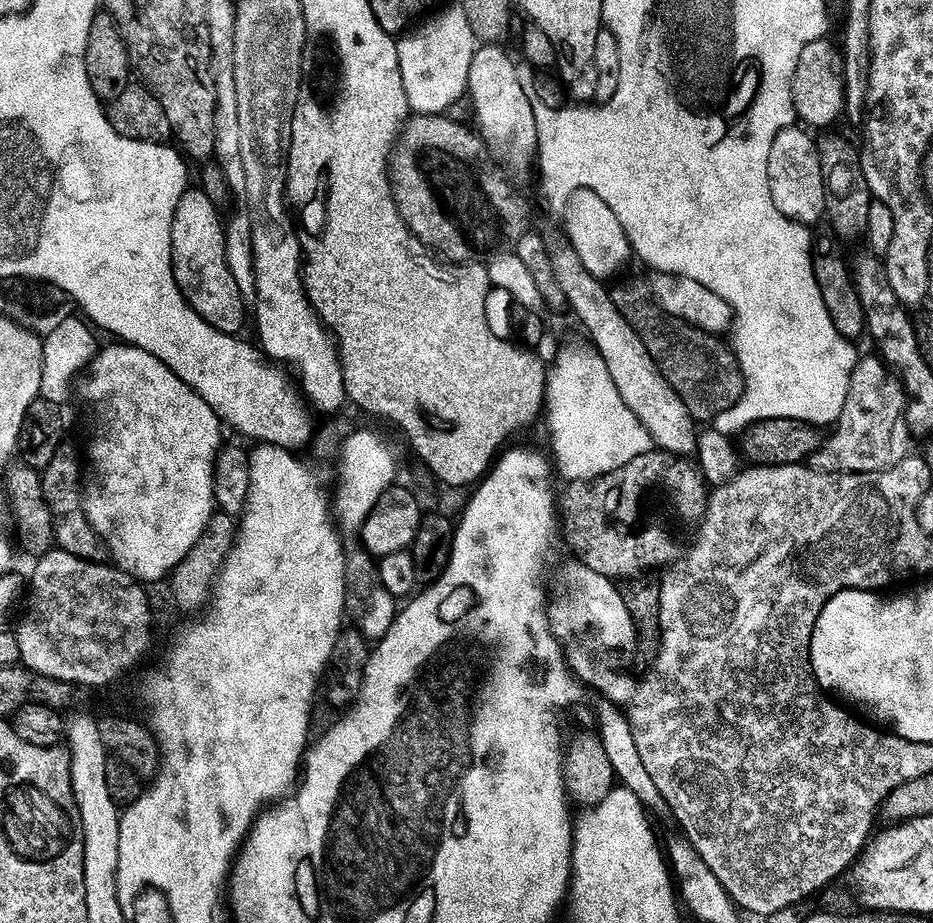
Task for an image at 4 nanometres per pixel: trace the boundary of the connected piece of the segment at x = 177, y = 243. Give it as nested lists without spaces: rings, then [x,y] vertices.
[[[199,186],[181,191],[172,219],[172,273],[185,300],[197,314],[223,332],[236,330],[244,320],[245,300],[230,274],[224,249],[222,216],[212,205],[213,197]]]

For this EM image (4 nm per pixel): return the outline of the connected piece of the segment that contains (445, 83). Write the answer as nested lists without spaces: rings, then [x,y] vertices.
[[[452,2],[449,8],[435,12],[427,17],[429,20],[425,24],[417,23],[411,31],[396,40],[398,66],[408,107],[413,113],[426,115],[443,113],[460,95],[463,97],[467,93],[470,58],[474,58],[478,47],[476,36],[470,30],[470,22],[459,3]]]

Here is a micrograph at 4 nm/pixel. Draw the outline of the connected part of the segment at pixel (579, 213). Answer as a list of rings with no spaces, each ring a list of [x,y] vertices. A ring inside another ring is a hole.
[[[589,188],[572,191],[561,203],[560,208],[564,230],[568,236],[567,243],[578,254],[583,268],[592,277],[609,281],[632,256],[631,244],[617,215]]]

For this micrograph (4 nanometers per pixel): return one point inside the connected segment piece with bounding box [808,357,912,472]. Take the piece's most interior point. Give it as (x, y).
(872, 434)

